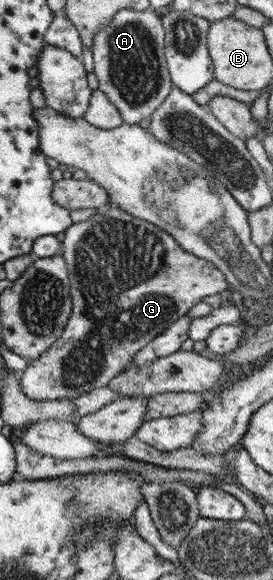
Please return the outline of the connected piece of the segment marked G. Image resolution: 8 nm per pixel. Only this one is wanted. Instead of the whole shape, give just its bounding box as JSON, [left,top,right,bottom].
[19,208,229,401]

